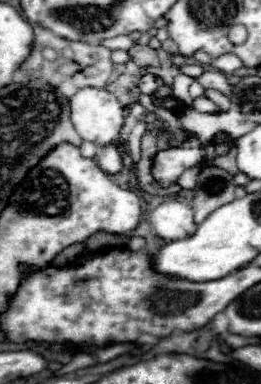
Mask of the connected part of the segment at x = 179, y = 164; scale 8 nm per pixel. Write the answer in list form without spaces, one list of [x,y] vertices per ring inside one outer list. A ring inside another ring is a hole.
[[[196,137],[186,141],[182,147],[172,147],[168,151],[158,151],[154,159],[154,177],[162,185],[176,183],[178,177],[182,175],[184,169],[200,163],[200,161],[210,161],[220,153],[226,153],[228,145],[220,143],[214,145],[210,143],[208,147],[202,147]]]

